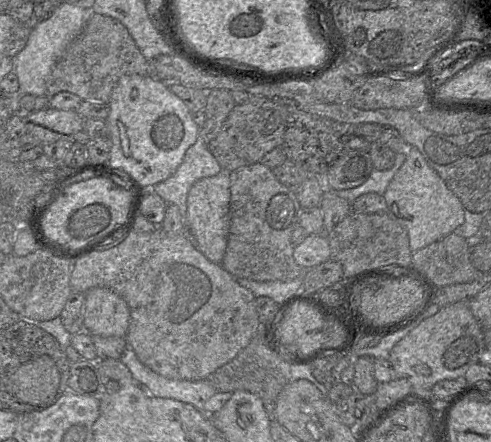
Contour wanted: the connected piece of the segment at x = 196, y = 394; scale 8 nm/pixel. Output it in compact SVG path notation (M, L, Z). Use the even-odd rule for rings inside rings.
M128 343L120 361L129 368L135 382L146 385L148 393L158 398L191 404L203 411L205 402L218 393L206 380L172 379L154 372L138 359Z

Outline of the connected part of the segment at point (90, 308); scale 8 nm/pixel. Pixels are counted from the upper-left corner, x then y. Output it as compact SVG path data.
M104 287L85 294L84 330L90 335L126 337L130 309L121 296Z

